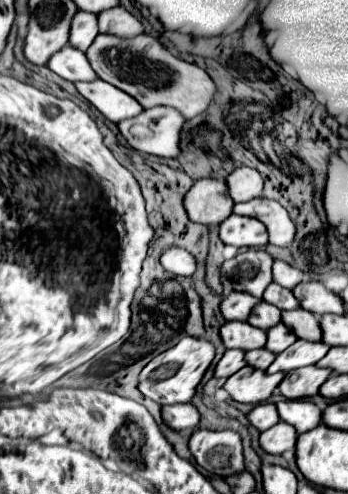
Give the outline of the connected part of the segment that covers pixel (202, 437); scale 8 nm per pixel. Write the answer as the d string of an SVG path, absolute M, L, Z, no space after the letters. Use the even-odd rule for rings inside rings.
M196 429L190 437L190 451L208 473L228 477L244 471L242 439L236 431Z

